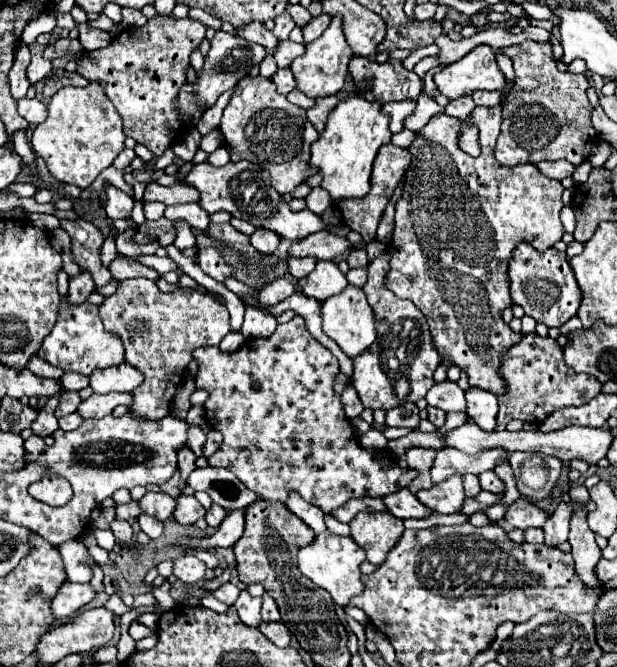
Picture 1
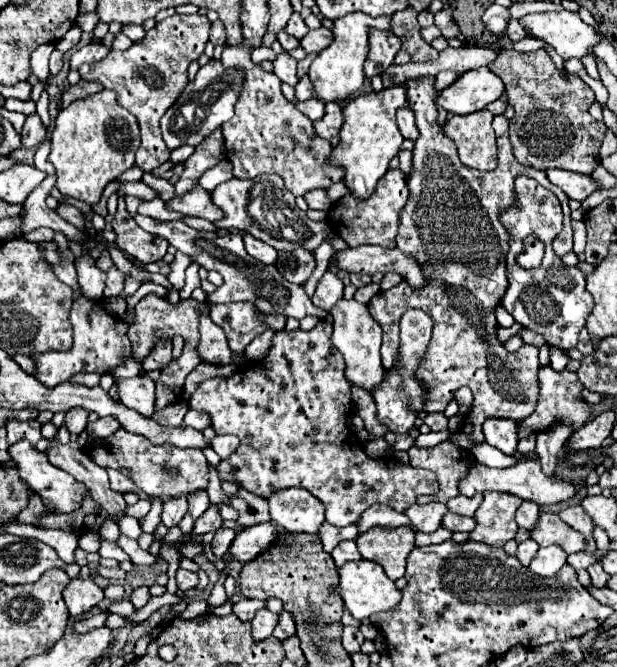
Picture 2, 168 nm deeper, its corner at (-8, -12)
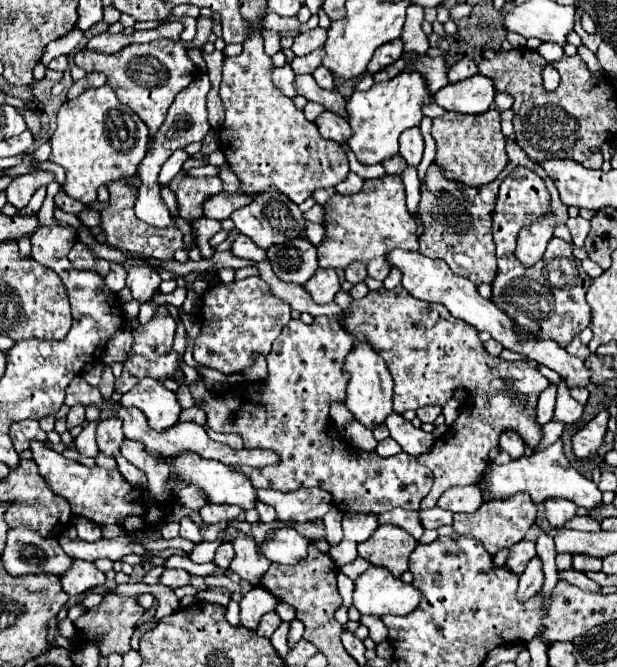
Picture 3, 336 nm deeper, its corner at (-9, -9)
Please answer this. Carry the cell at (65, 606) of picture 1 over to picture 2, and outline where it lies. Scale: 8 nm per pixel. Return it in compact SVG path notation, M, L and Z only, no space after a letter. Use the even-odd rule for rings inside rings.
M86 566L80 570L80 576L70 580L70 584L64 590L64 600L72 616L82 616L84 612L100 604L102 598L104 598L104 592L100 586L94 584Z

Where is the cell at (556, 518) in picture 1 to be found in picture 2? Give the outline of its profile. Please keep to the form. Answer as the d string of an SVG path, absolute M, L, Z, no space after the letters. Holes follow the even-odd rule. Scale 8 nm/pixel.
M548 546L538 550L538 556L530 562L528 568L540 576L554 576L564 564L566 564L564 552L560 552L556 546Z

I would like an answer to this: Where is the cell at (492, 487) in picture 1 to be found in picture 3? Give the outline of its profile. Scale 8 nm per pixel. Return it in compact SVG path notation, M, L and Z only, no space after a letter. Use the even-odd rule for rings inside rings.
M515 493L513 497L503 499L503 501L485 501L475 513L469 513L469 515L455 513L453 529L459 535L471 535L471 537L479 539L483 543L483 547L491 555L495 555L499 549L511 547L513 543L517 543L525 537L529 525L535 523L535 513L537 513L537 509L535 509L529 493Z

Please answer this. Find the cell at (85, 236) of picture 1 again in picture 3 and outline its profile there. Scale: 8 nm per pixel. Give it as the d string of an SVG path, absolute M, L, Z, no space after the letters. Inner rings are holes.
M111 263L111 271L105 277L105 283L113 293L119 293L125 287L125 277L127 277L125 267L121 263Z

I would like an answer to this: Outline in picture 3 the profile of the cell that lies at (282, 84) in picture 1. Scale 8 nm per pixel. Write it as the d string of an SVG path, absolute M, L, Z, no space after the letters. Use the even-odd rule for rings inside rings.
M317 67L315 71L313 71L313 79L317 81L317 85L321 87L321 89L333 89L335 85L333 85L333 75L329 73L329 69L325 69L325 67Z

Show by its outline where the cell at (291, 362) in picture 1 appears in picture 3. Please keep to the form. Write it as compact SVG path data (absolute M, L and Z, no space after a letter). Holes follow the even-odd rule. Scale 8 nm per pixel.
M315 317L311 325L305 325L303 321L289 321L277 341L273 343L271 353L267 355L269 375L267 385L265 381L257 383L257 391L239 393L239 401L231 395L231 389L225 389L221 393L213 393L207 389L203 377L193 381L189 385L191 395L195 399L195 405L201 407L207 413L207 425L221 433L237 433L243 437L247 449L271 449L275 451L281 461L277 465L265 467L265 469L249 469L243 465L231 465L231 469L241 471L253 487L263 489L279 489L279 491L293 491L301 487L321 487L333 495L333 503L341 513L385 513L395 507L403 509L419 509L421 499L431 491L433 485L433 473L419 465L415 457L409 457L407 453L399 453L393 457L381 457L375 451L359 451L353 449L347 439L343 437L331 437L331 417L329 407L331 403L345 403L345 387L347 377L341 371L343 359L349 353L353 345L353 337L341 327L337 319L329 317Z

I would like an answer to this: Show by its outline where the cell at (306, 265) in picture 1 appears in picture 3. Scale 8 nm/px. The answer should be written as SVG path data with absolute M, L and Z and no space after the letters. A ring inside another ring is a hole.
M305 237L267 249L267 261L281 281L303 285L317 271L317 249Z

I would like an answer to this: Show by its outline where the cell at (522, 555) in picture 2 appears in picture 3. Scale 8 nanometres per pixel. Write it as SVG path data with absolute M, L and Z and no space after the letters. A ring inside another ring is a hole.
M523 539L523 541L519 541L517 545L511 545L511 553L509 553L509 559L507 559L507 567L509 567L513 573L521 575L521 573L525 571L525 567L527 567L529 559L533 559L535 555L537 555L537 553L535 553L533 541Z

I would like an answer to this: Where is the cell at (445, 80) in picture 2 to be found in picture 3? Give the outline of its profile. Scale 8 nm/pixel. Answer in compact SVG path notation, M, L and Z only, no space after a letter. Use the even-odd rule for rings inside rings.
M461 59L461 61L457 61L451 69L449 69L449 83L457 83L457 81L463 81L463 79L467 79L467 77L471 77L471 75L475 75L475 73L479 73L479 69L477 69L477 65L475 65L475 61L471 61L471 59Z

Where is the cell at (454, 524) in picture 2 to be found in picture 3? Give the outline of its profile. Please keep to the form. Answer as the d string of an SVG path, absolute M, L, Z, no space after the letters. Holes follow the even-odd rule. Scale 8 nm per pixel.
M433 507L429 511L421 511L421 521L425 529L439 529L441 525L453 525L453 513L443 511L441 507Z

